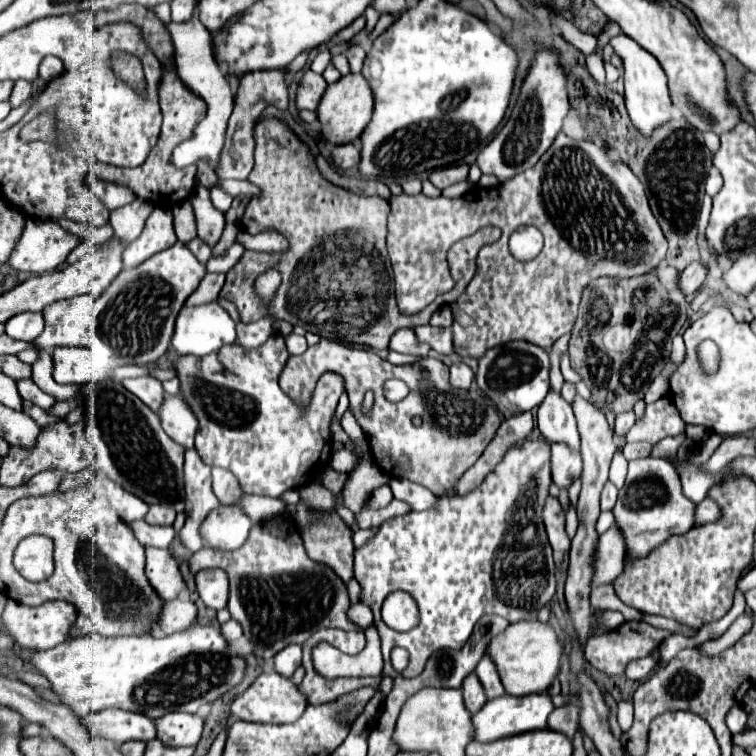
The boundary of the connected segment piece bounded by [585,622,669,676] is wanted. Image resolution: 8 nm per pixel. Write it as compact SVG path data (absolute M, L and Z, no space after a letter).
M625 622L619 628L603 634L603 636L589 636L587 646L585 646L585 656L597 670L605 672L607 676L615 676L615 674L623 674L625 666L631 660L651 654L665 636L669 636L667 630L657 630L653 626L645 626L645 624L637 624L637 622Z

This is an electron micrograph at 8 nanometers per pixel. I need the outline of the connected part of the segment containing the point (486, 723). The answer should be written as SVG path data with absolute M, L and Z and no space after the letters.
M547 692L543 694L527 694L521 698L503 694L497 696L493 700L489 700L475 716L473 716L473 724L475 724L475 740L479 742L493 742L499 738L507 738L513 734L521 734L521 732L529 732L529 730L541 730L547 726L547 718L553 712L553 702L551 696Z

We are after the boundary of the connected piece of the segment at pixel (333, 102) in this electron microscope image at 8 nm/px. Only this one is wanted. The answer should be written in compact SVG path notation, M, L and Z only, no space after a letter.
M347 74L339 82L327 86L325 96L321 98L321 104L317 108L317 116L319 116L321 132L325 140L333 144L355 142L373 116L373 104L375 104L373 90L369 88L369 82L361 74Z

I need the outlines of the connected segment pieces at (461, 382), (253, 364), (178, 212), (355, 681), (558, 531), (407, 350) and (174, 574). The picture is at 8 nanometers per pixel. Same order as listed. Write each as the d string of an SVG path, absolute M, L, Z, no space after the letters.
M453 362L451 364L451 386L467 390L473 382L473 372L465 362Z
M283 336L269 338L257 350L243 350L239 344L197 358L181 356L175 362L187 404L193 408L199 430L195 450L207 466L221 466L235 474L247 494L279 498L283 492L303 488L327 466L331 454L329 420L345 390L343 378L325 372L307 406L299 406L281 392L279 374L287 362Z
M185 200L181 204L177 204L173 208L173 216L175 216L175 234L181 242L189 242L197 236L195 232L195 220L193 220L193 212L191 212L191 204Z
M317 632L303 644L303 667L306 674L301 682L301 692L305 692L309 696L309 704L323 704L327 700L335 700L351 690L359 688L359 684L361 684L361 678L341 676L341 678L329 680L329 678L317 674L314 670L313 660L311 660L311 648L317 646L319 642L329 642L329 638L319 640L319 632Z
M547 496L545 506L543 506L543 524L549 536L549 542L555 550L555 554L561 554L565 550L569 550L571 542L565 534L565 514L561 512L559 500L553 496Z
M397 330L395 336L391 338L391 344L389 344L391 350L397 350L397 352L403 352L403 354L415 354L415 356L423 356L423 352L429 352L429 346L427 344L421 344L415 336L413 330Z
M145 548L147 552L147 564L145 564L145 576L157 596L163 600L173 600L179 598L185 592L185 582L181 578L177 562L171 558L169 550L159 550L159 548Z

